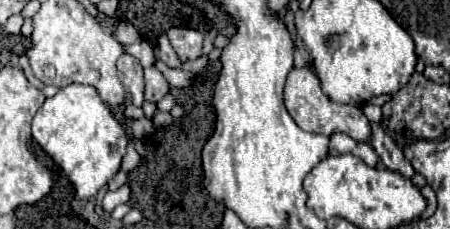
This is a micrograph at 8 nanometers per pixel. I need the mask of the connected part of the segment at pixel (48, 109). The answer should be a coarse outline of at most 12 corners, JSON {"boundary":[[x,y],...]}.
{"boundary":[[84,84],[32,120],[80,200],[120,168],[126,132]]}

